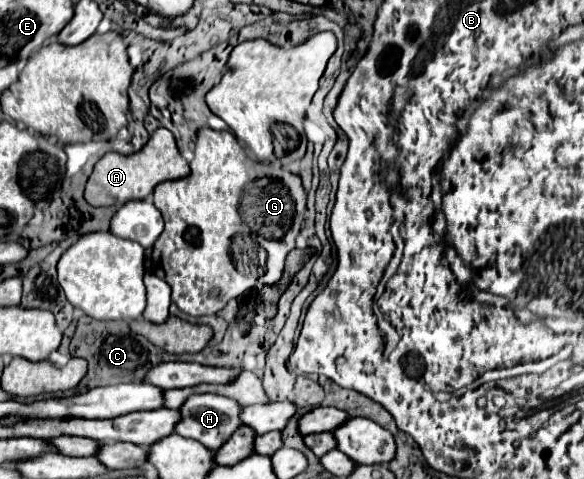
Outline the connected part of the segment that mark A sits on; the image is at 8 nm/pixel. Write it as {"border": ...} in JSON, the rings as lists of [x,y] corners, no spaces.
{"border":[[[161,127],[149,137],[147,145],[133,155],[121,155],[121,153],[103,155],[95,163],[93,173],[87,181],[85,199],[93,207],[111,207],[111,205],[121,207],[131,199],[147,199],[153,193],[155,185],[159,185],[161,181],[181,179],[187,173],[189,173],[189,163],[181,157],[181,153],[175,145],[173,133],[165,127]]]}

